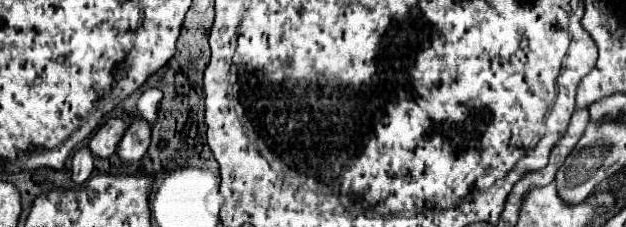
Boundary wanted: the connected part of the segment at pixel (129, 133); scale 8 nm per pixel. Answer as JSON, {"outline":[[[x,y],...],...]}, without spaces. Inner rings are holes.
{"outline":[[[135,119],[131,127],[125,131],[123,139],[119,141],[117,155],[123,163],[137,163],[147,153],[151,141],[151,127],[143,119]]]}

